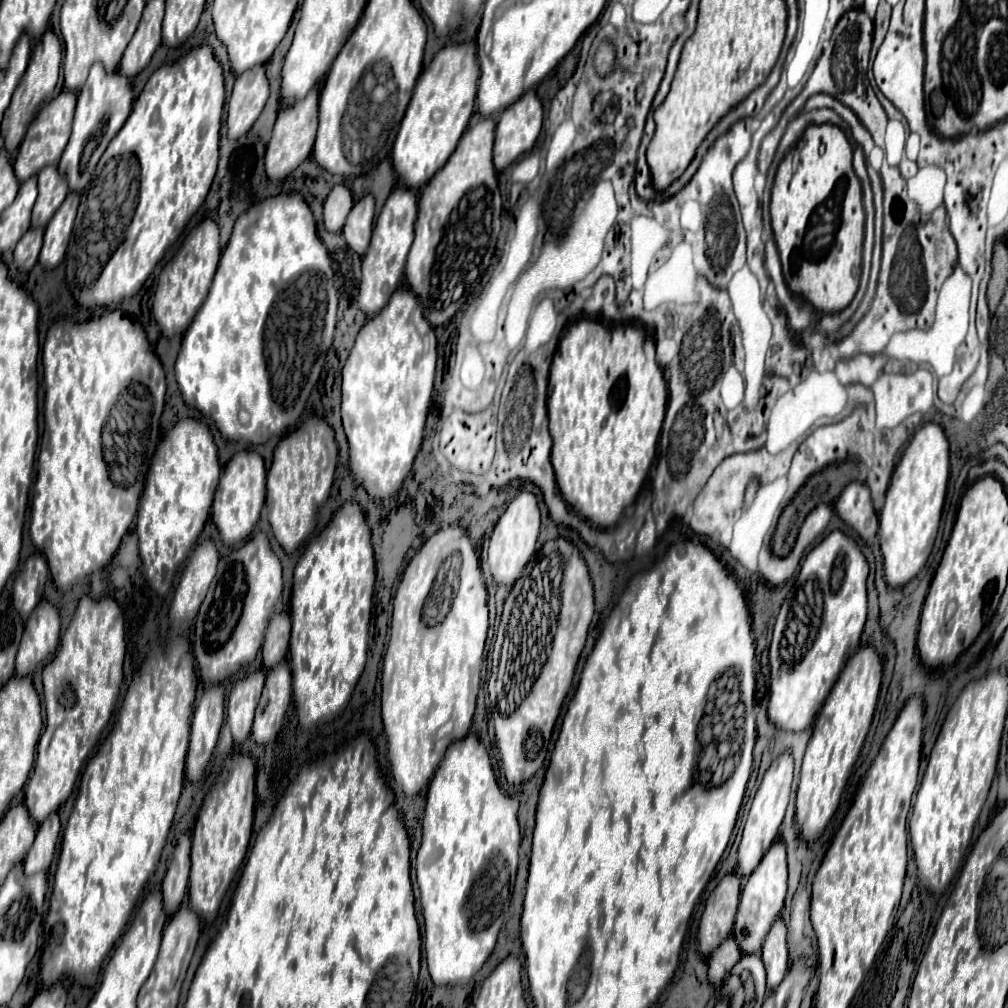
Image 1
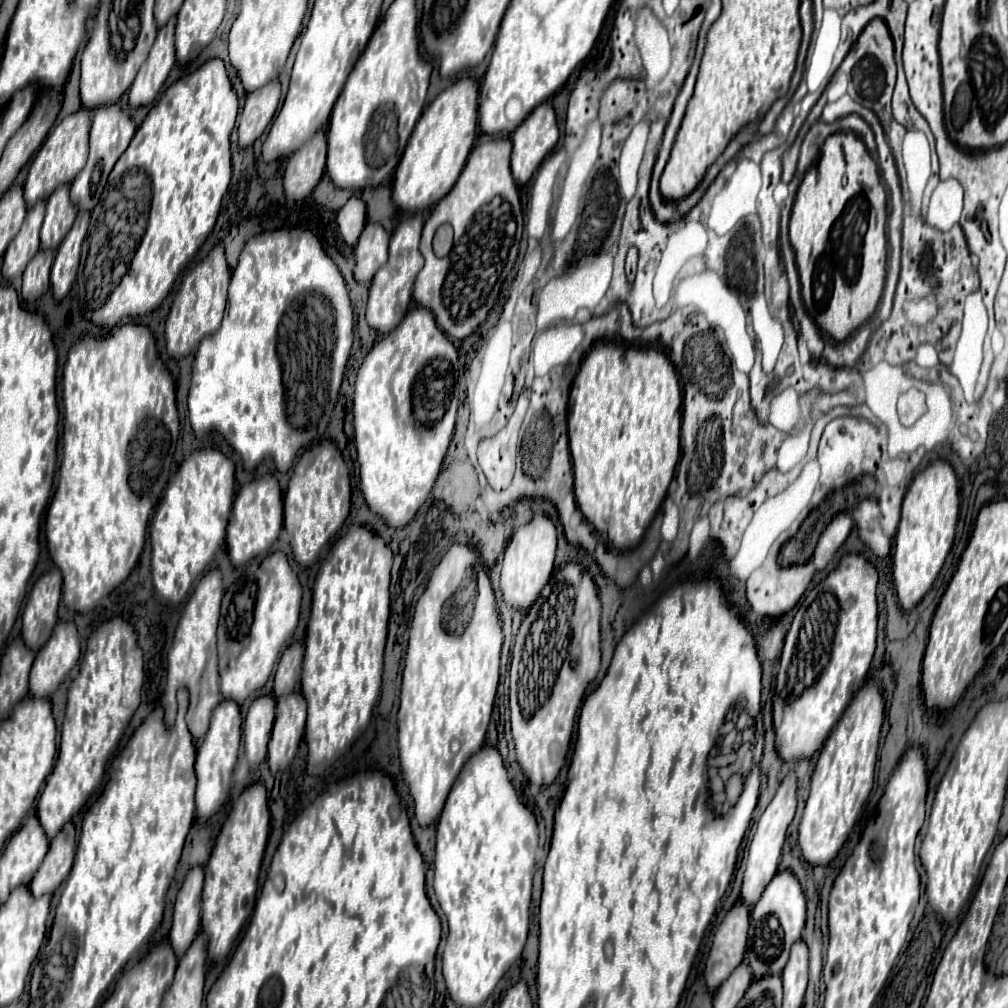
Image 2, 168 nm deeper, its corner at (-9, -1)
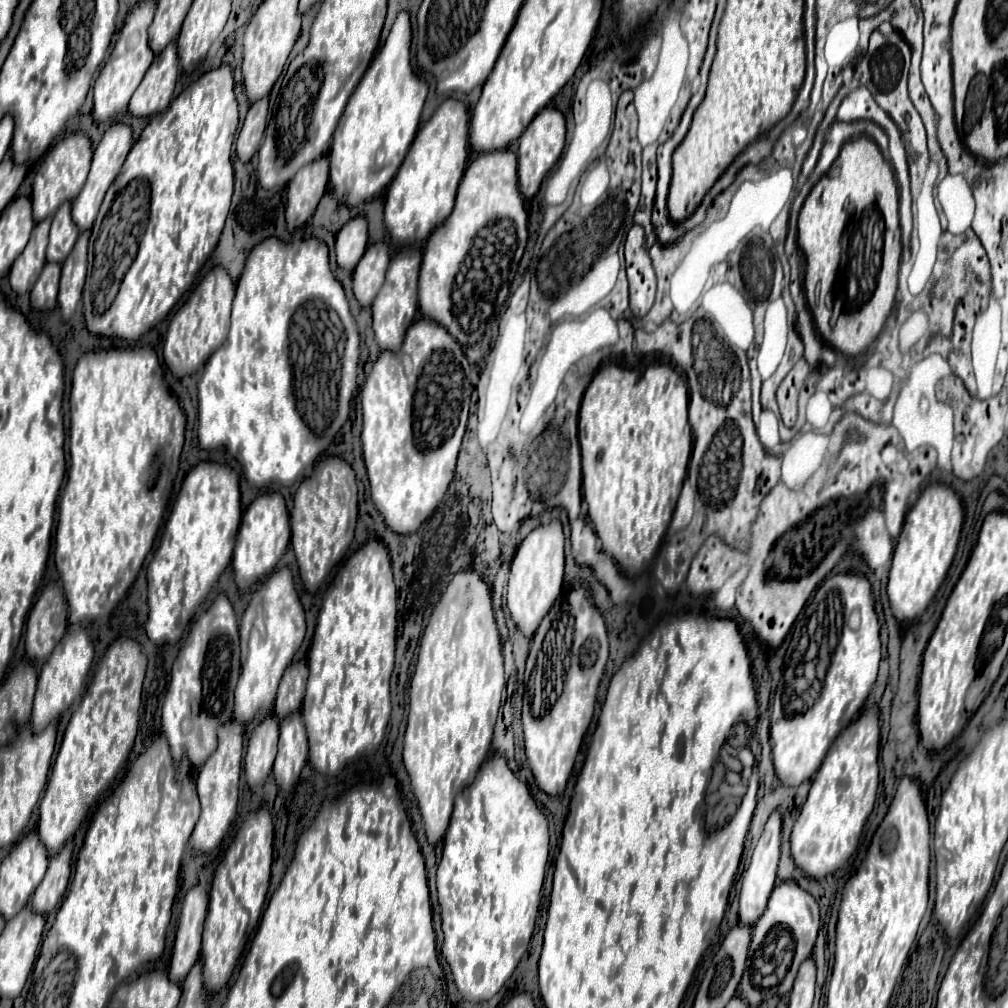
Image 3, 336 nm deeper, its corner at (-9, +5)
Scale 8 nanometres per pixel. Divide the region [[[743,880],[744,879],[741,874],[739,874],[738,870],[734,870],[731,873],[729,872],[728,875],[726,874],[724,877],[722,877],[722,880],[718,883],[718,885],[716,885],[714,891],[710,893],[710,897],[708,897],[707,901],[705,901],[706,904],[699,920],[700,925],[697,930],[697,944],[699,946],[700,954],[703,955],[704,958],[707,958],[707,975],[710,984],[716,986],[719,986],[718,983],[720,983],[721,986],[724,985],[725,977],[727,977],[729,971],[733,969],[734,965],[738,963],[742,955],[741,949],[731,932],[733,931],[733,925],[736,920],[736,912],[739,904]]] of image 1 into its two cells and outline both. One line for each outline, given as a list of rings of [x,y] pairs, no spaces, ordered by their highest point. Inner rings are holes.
[[[738,870],[729,872],[705,901],[697,930],[697,944],[704,958],[733,931],[743,880]]]
[[[733,934],[728,935],[714,951],[707,957],[707,975],[710,984],[724,985],[725,977],[738,963],[742,955],[741,949],[734,939]]]

